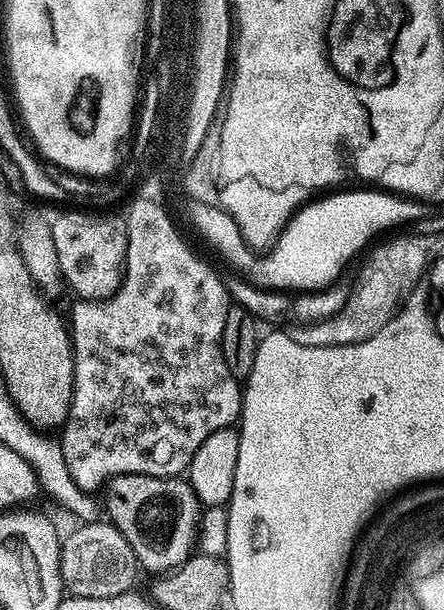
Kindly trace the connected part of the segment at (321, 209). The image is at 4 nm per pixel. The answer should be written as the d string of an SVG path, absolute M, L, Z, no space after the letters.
M376 190L373 196L344 196L330 200L328 197L316 198L313 204L305 203L288 221L284 231L277 238L271 249L263 254L248 245L248 236L234 218L225 215L217 204L207 205L208 218L204 219L202 234L208 245L214 246L248 283L265 290L289 288L292 294L315 292L337 283L344 272L344 267L369 247L368 239L392 228L395 224L404 224L407 220L416 220L423 214L425 205L420 202L396 203L383 191Z

